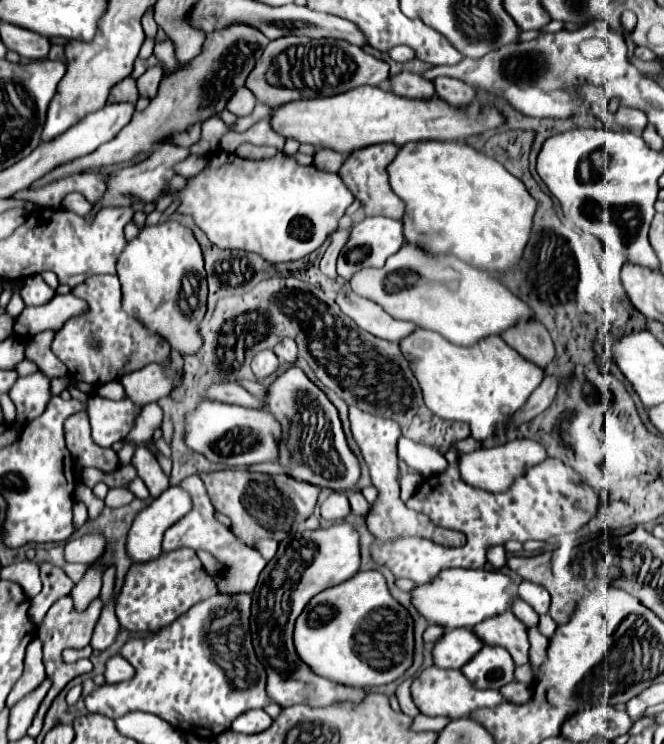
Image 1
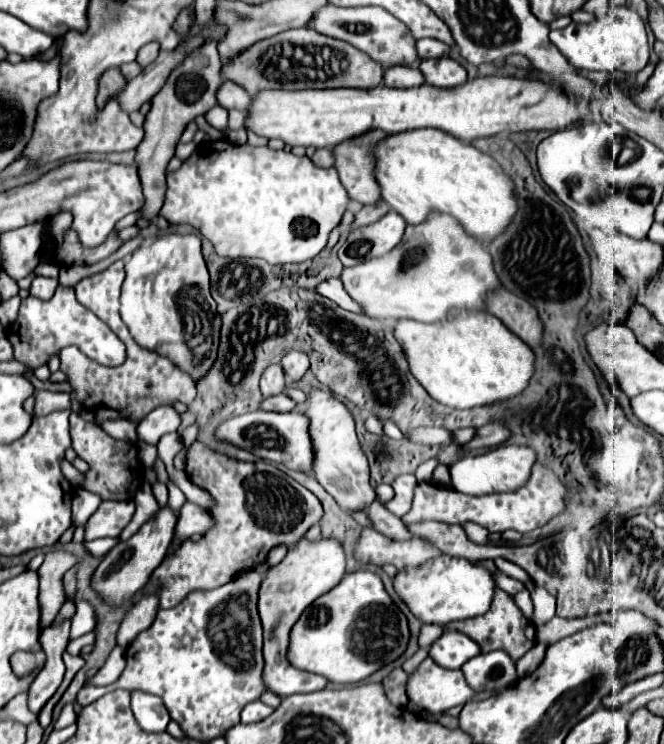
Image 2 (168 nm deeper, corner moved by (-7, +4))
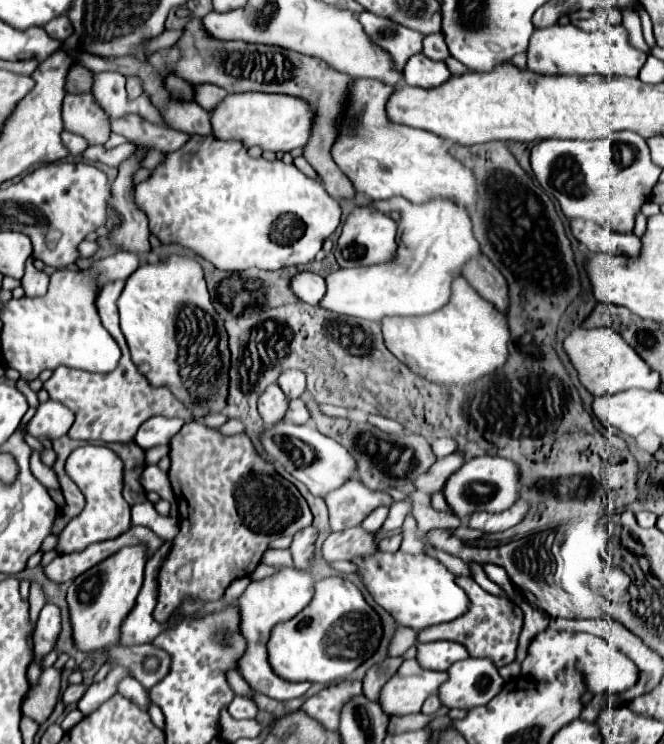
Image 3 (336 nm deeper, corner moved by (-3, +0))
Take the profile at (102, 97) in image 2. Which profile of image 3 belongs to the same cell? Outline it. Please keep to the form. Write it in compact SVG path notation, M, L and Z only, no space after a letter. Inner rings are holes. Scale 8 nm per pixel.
M73 66L67 78L67 90L71 94L85 94L93 90L93 72L85 66Z

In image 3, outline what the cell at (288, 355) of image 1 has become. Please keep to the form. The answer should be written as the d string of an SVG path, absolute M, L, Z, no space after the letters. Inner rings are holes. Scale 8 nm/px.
M285 370L279 376L279 386L287 398L299 398L305 392L305 374L301 370Z

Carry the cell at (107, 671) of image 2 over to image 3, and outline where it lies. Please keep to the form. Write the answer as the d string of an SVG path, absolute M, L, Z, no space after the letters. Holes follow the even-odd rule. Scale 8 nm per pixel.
M81 682L81 684L75 684L75 686L71 684L71 686L63 692L63 700L65 700L65 704L73 704L73 702L81 700L83 694L87 692L87 688L89 688L89 686L83 684L83 682Z

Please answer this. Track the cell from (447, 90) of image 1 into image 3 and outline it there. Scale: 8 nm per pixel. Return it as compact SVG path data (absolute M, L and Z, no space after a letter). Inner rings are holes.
M415 54L409 58L403 78L409 86L419 86L419 88L437 88L445 84L453 74L449 72L445 62L435 62L429 58L423 58L423 54Z

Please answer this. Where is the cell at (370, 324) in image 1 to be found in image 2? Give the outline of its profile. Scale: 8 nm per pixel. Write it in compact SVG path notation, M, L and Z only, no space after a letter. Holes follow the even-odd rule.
M329 278L329 280L325 280L325 282L319 282L315 290L317 290L317 294L333 300L335 304L339 304L339 306L345 308L345 310L351 310L351 312L357 312L357 314L361 312L359 304L357 304L357 302L351 302L351 296L345 292L345 288L343 288L343 284L339 282L339 278Z

